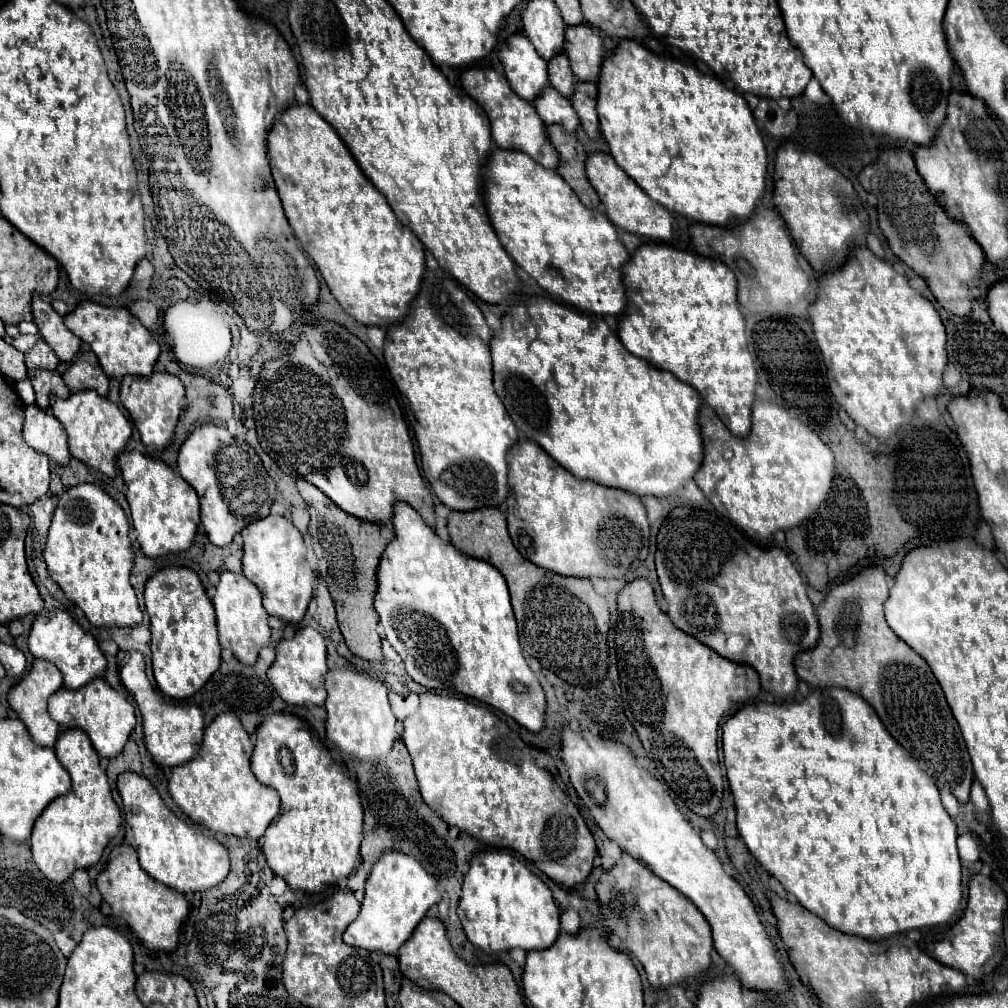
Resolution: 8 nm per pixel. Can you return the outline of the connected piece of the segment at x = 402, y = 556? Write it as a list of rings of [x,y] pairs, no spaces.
[[[403,501],[395,505],[393,529],[395,537],[383,551],[377,567],[375,611],[379,613],[385,639],[401,655],[407,673],[427,689],[459,691],[501,709],[533,733],[541,731],[545,693],[521,653],[515,615],[503,575],[491,563],[467,557],[455,549],[453,543],[443,541],[435,529],[431,529],[419,513]]]

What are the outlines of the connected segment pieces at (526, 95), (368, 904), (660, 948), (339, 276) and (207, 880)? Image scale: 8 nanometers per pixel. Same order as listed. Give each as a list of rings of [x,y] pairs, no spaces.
[[[511,35],[507,43],[499,47],[499,59],[511,89],[515,89],[519,97],[533,101],[547,87],[547,63],[537,55],[525,35]]]
[[[387,849],[373,865],[361,911],[357,919],[345,929],[343,941],[347,941],[351,947],[395,955],[399,945],[411,937],[417,923],[425,917],[427,909],[439,901],[441,893],[437,891],[437,879],[431,877],[431,873],[427,873],[419,861],[415,861],[415,857],[407,857],[407,853]]]
[[[623,853],[615,867],[603,871],[595,891],[605,933],[611,939],[617,937],[643,963],[651,985],[669,987],[699,975],[711,965],[713,937],[703,913],[629,853]]]
[[[293,103],[283,109],[279,121],[271,125],[271,135],[267,135],[267,139],[271,173],[275,177],[277,191],[281,191],[281,203],[289,225],[293,227],[303,251],[315,261],[333,297],[363,325],[385,329],[391,323],[401,321],[423,279],[425,249],[421,241],[411,233],[411,229],[397,221],[387,199],[363,175],[343,139],[311,105]]]
[[[125,771],[117,779],[117,789],[123,797],[125,821],[133,831],[135,847],[141,867],[159,883],[179,891],[205,891],[219,885],[229,873],[227,849],[213,837],[195,825],[179,819],[161,799],[153,783],[133,771]]]

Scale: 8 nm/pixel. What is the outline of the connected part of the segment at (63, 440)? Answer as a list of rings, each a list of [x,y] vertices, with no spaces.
[[[35,403],[25,409],[23,439],[39,453],[45,453],[57,465],[69,463],[67,433],[51,411],[39,409]]]

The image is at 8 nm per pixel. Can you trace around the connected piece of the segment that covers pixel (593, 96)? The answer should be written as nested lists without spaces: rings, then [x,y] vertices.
[[[575,81],[575,93],[571,95],[571,105],[589,137],[599,135],[599,117],[595,111],[597,103],[597,85],[591,85],[589,81]]]

